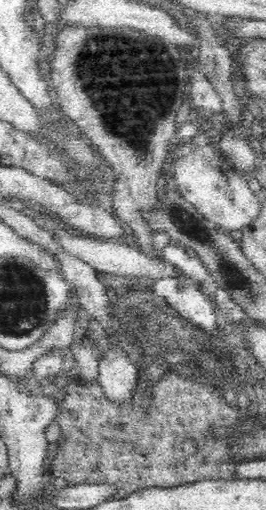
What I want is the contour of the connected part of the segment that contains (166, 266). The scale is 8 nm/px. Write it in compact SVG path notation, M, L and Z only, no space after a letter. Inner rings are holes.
M53 226L49 228L55 239L81 260L91 265L95 270L103 270L103 272L111 272L115 275L123 275L127 280L141 279L141 277L148 280L159 280L165 277L174 277L180 275L182 272L178 268L174 268L167 260L153 260L141 254L139 250L135 251L121 242L103 242L96 238L87 238L86 236L77 236L76 234L69 234L60 227Z

